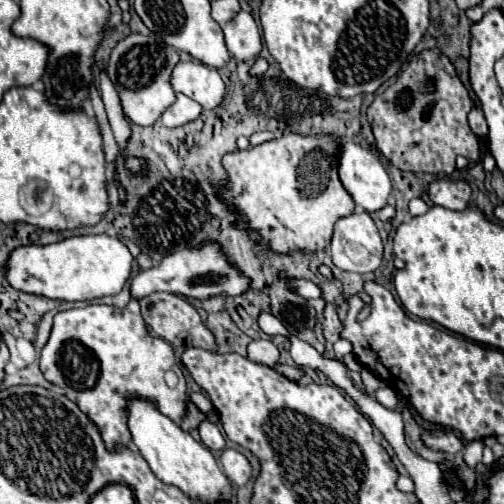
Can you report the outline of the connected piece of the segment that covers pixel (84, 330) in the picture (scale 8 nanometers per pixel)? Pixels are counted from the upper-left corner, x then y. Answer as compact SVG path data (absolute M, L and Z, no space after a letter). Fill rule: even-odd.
M131 300L125 308L115 308L115 306L105 306L105 304L89 304L89 306L59 312L53 318L51 336L41 350L39 366L41 366L45 380L59 386L65 392L65 396L69 400L73 400L91 422L95 422L107 450L113 450L117 446L131 446L133 438L131 438L131 432L127 426L131 400L141 398L141 400L155 402L157 410L163 416L167 416L169 420L173 420L175 424L179 424L183 420L185 410L187 410L187 386L185 386L181 366L173 354L173 348L163 338L151 336L147 332L137 300ZM167 370L173 370L179 378L175 388L167 388L167 384L163 380Z

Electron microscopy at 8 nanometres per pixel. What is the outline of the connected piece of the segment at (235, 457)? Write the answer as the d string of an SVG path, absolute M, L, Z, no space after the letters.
M223 450L221 466L223 466L225 476L235 486L245 486L247 480L251 478L251 466L249 466L247 458L241 452L237 452L237 450Z

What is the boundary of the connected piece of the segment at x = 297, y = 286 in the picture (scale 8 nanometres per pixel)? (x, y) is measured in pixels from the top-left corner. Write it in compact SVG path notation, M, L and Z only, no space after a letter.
M291 278L291 290L295 290L299 296L303 296L303 298L307 298L307 300L323 298L323 290L321 290L317 284L311 284L311 282L305 282L305 280L295 280L295 278Z

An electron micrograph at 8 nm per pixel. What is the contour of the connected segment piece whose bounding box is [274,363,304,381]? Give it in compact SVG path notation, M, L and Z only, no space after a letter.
M277 363L274 369L293 381L299 381L304 376L304 371L302 369L290 367L280 363Z

